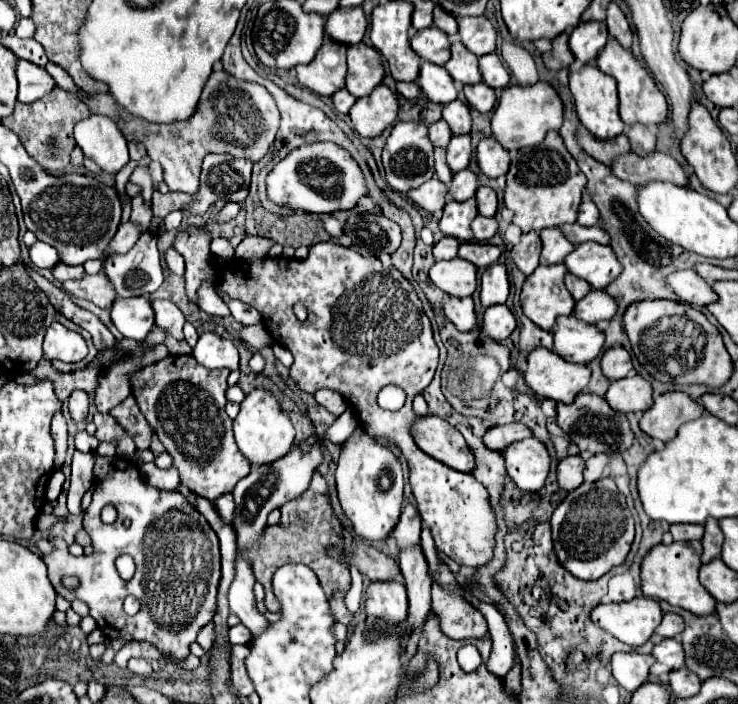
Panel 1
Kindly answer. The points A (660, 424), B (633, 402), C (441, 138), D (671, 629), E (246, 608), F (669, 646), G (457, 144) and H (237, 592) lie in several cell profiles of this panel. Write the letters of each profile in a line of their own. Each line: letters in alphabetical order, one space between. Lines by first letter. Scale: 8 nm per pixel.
A
B
C
D
E H
F
G

